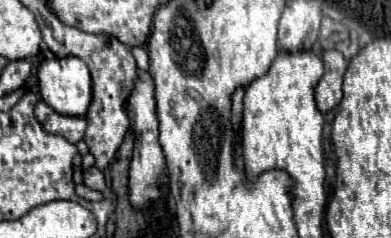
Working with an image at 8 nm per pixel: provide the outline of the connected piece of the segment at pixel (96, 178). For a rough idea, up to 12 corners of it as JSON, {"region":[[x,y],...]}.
{"region":[[99,168],[83,172],[85,184],[93,190],[105,190],[105,176]]}

